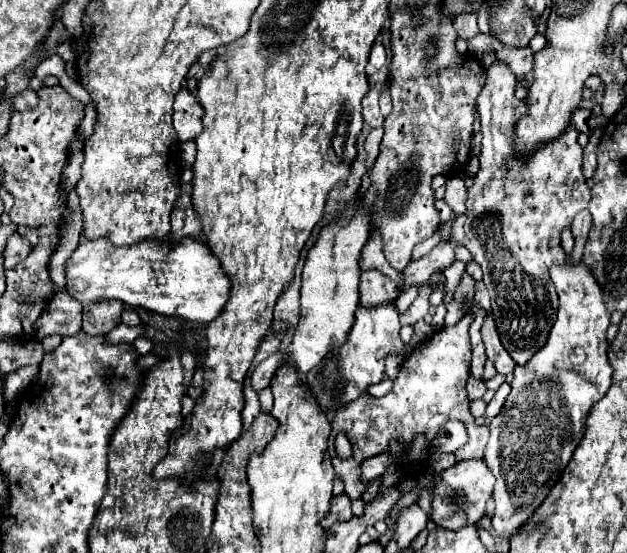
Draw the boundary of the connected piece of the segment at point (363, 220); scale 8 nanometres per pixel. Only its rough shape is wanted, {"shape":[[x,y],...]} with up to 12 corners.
{"shape":[[353,206],[325,226],[301,274],[301,320],[255,368],[257,392],[287,362],[307,374],[343,346],[371,234]]}

